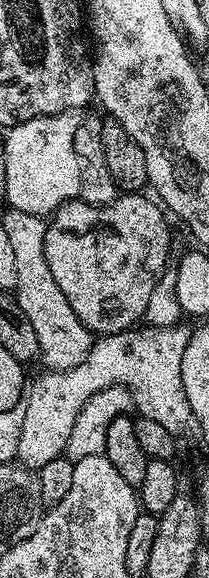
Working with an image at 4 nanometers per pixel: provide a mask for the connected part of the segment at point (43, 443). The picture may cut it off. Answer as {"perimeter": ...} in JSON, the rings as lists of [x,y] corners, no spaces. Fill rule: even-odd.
{"perimeter":[[[142,326],[137,330],[95,339],[80,366],[72,366],[63,372],[46,370],[43,376],[35,380],[33,377],[24,396],[27,406],[17,463],[39,470],[52,459],[63,455],[68,446],[68,437],[72,434],[72,425],[76,423],[80,410],[84,410],[84,402],[88,402],[92,394],[100,394],[100,390],[108,388],[127,388],[139,417],[155,419],[175,438],[181,437],[181,432],[192,424],[188,394],[184,394],[184,378],[180,374],[189,340],[190,332],[182,329],[182,326]]]}

